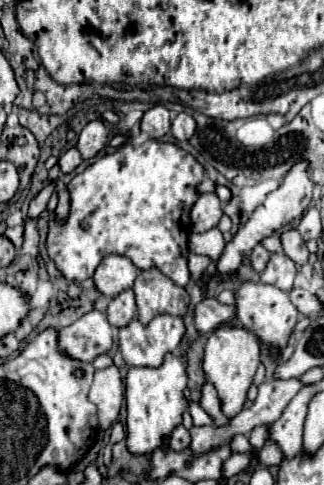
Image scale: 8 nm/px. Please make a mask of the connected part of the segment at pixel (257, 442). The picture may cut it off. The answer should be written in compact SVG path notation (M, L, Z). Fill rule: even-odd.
M260 425L260 427L254 427L252 429L252 433L250 433L250 445L258 451L262 445L264 445L264 441L268 439L268 431L270 431L270 425Z

